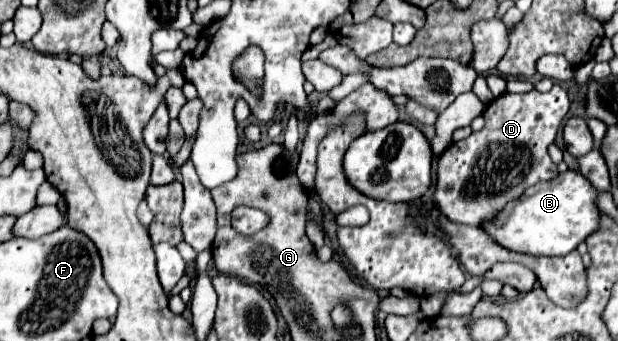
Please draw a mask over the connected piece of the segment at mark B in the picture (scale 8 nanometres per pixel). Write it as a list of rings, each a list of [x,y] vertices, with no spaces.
[[[580,171],[560,173],[556,179],[542,181],[508,203],[496,219],[490,219],[482,229],[490,239],[510,251],[528,255],[568,255],[598,229],[598,207],[594,203],[596,189]]]

